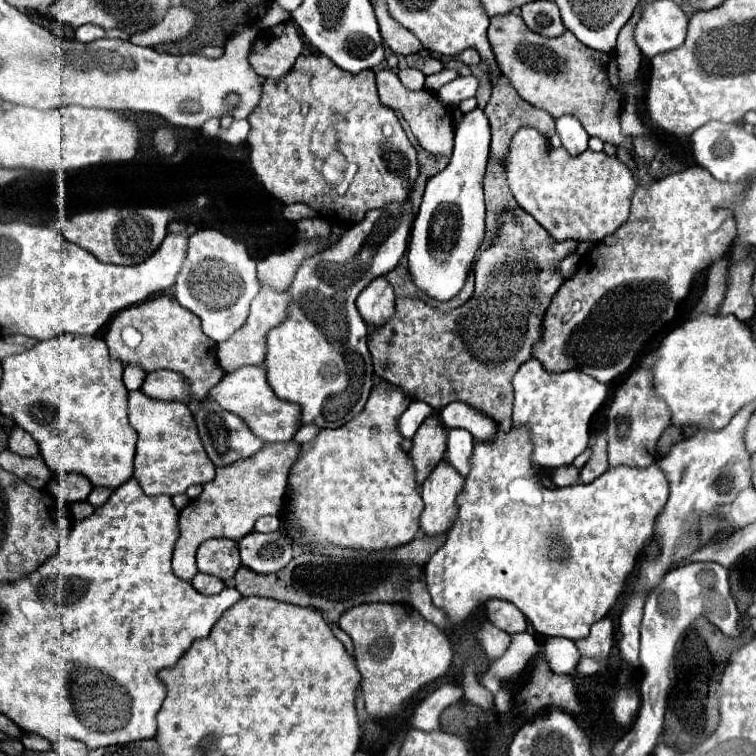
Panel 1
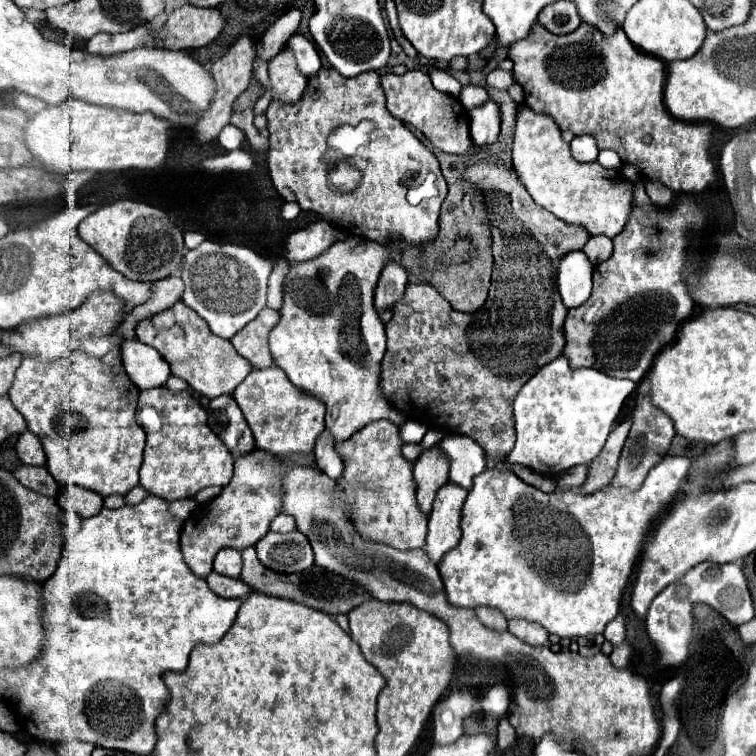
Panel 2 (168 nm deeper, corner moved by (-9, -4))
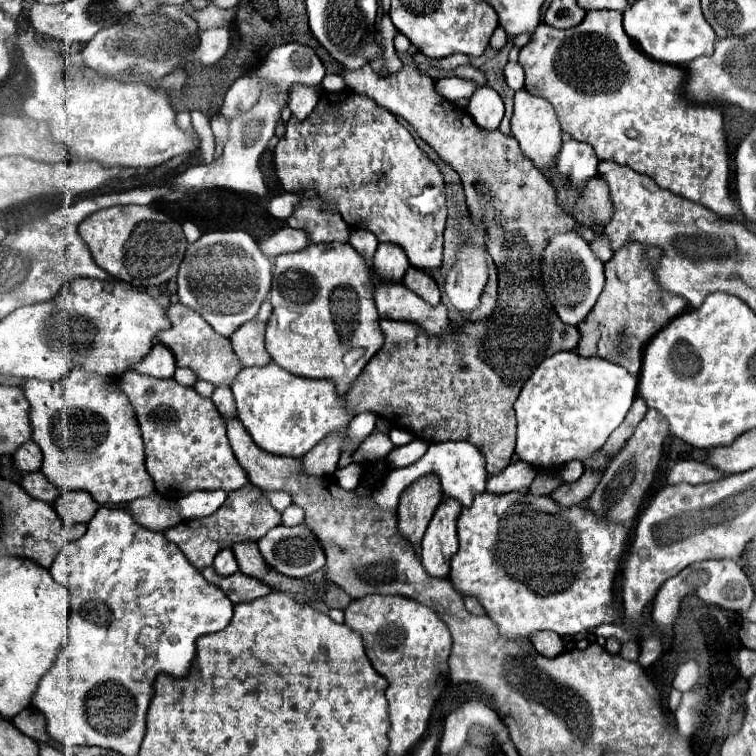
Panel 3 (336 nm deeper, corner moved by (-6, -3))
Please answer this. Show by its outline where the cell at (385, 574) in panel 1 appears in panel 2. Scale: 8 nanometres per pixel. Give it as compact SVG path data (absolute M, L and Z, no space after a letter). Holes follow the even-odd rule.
M254 546L242 550L242 560L244 560L244 566L242 566L240 578L246 584L250 584L256 592L264 592L264 594L272 594L272 596L278 596L278 598L288 598L288 600L294 600L294 602L302 602L310 608L328 612L332 616L348 614L352 608L360 606L366 600L370 600L368 592L362 586L358 586L358 584L354 584L354 582L350 582L342 576L334 576L332 572L326 572L324 568L318 568L316 564L314 564L314 568L308 568L302 574L276 574L272 570L264 570L264 566L260 564L260 560L256 556Z

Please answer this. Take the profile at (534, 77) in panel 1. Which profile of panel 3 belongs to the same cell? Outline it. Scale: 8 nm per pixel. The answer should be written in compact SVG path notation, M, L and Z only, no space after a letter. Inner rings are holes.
M587 11L585 19L579 25L575 25L571 29L565 29L565 31L553 29L553 27L545 25L545 23L539 23L535 33L531 35L531 41L525 47L521 47L521 51L519 51L519 63L521 63L523 71L525 71L525 89L531 95L547 99L555 107L555 113L559 117L559 123L563 125L563 131L567 131L577 141L589 143L595 149L595 153L597 153L597 157L601 161L615 161L619 165L627 165L627 167L631 167L637 173L649 175L659 187L669 189L671 193L677 193L677 195L681 195L685 199L691 199L695 203L701 203L707 209L715 211L717 215L737 217L739 215L739 207L737 207L735 199L729 195L729 155L727 155L727 145L725 145L721 109L715 107L715 105L703 105L701 107L697 103L685 101L685 97L681 95L681 85L683 85L683 79L685 79L685 71L681 67L675 67L675 65L669 65L669 63L655 63L655 59L649 59L643 51L637 53L635 43L623 31L621 19L623 19L623 13L619 13L619 11ZM699 169L709 169L709 175L705 179L699 177L699 173L697 173Z

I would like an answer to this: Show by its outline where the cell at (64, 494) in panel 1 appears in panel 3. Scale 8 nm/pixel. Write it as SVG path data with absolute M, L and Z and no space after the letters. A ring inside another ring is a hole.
M65 491L55 501L55 509L65 525L75 525L89 523L99 505L95 503L95 499L91 499L87 491Z

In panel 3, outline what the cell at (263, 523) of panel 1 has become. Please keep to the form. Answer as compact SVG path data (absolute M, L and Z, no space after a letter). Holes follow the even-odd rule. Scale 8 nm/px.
M289 505L283 513L281 513L281 525L301 525L303 523L303 509L297 505Z

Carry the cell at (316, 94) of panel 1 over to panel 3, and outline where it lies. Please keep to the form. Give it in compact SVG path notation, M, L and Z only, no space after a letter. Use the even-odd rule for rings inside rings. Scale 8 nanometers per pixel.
M345 89L341 93L327 93L323 91L321 93L321 99L315 107L315 111L311 111L311 115L303 121L291 117L287 123L285 123L285 135L279 139L275 151L273 151L273 161L275 161L275 171L277 171L277 177L283 185L283 189L287 193L297 193L301 199L311 199L311 197L321 197L327 205L331 205L331 211L337 211L343 221L351 227L351 229L367 229L371 231L381 243L395 243L399 245L405 253L407 253L407 259L413 267L417 269L427 269L427 271L435 271L439 269L441 265L441 251L443 251L443 229L445 229L445 219L447 219L447 211L445 211L445 203L443 203L443 193L445 193L445 183L443 183L443 175L439 171L439 167L417 147L413 135L397 123L397 117L387 113L385 109L381 109L371 97L367 95L359 95L351 89Z

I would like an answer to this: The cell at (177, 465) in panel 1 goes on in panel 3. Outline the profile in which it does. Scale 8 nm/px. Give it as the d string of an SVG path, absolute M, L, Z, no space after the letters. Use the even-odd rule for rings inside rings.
M133 371L121 375L121 387L137 413L145 441L145 467L153 475L157 493L177 499L191 491L223 489L229 493L249 483L229 447L225 421L211 399L201 397L193 387L179 385L175 379L155 379Z

